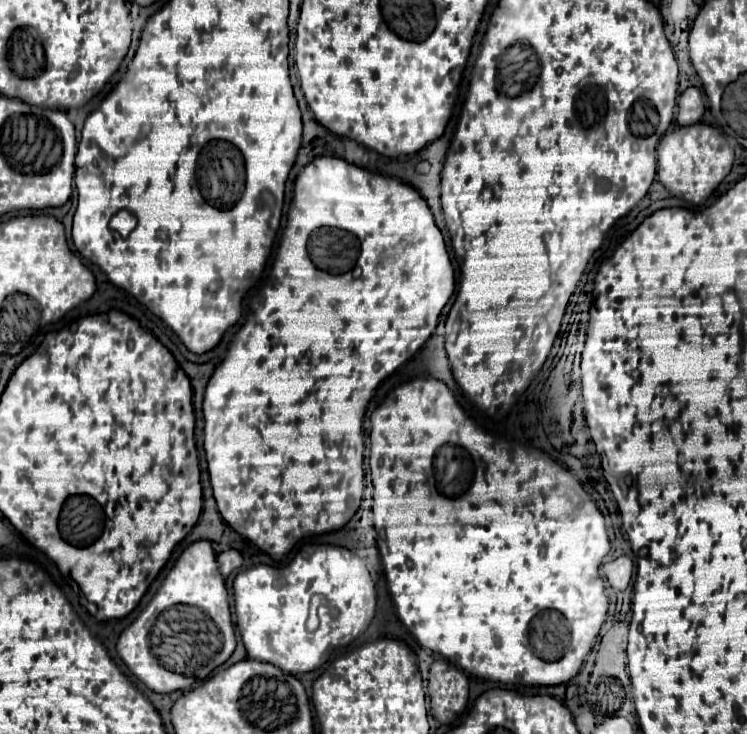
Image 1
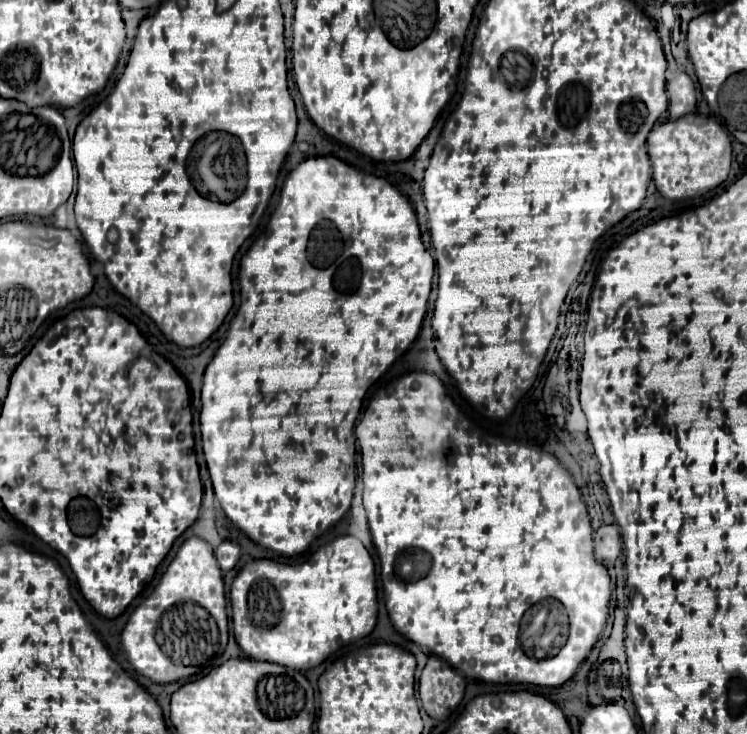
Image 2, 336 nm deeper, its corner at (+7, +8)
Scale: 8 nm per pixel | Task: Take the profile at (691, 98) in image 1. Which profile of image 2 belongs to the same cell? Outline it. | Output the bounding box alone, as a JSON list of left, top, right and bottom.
[667,73,695,119]

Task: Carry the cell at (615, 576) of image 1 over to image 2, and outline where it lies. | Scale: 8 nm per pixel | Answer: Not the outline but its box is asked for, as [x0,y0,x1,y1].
[595,525,621,561]

